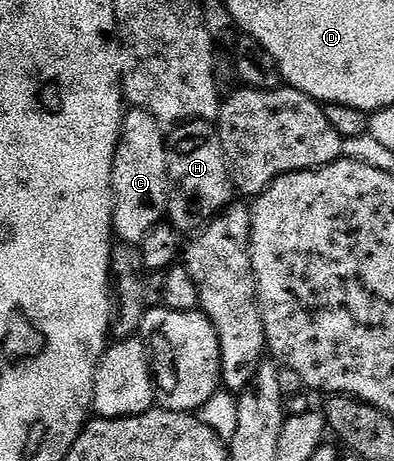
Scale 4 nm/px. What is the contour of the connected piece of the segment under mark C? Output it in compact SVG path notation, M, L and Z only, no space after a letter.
M129 109L120 129L120 139L112 165L112 229L121 243L139 244L154 227L165 221L170 197L168 152L165 131L156 118L145 110Z

